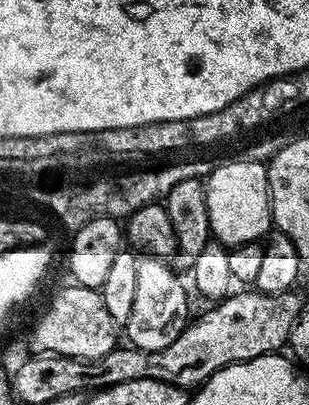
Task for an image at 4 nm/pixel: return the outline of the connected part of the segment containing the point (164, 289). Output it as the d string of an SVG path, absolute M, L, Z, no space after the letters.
M145 255L138 266L138 290L134 294L134 310L130 310L130 318L126 325L127 343L134 348L147 352L166 350L174 338L182 334L182 330L190 323L188 316L188 292L184 284L167 268L163 259L154 255Z

